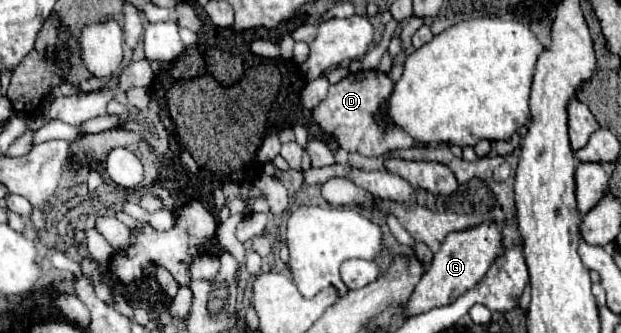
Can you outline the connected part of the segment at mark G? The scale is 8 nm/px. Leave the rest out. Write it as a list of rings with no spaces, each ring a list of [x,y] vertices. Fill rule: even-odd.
[[[484,221],[468,231],[454,231],[446,237],[440,251],[434,255],[432,265],[428,267],[426,275],[416,285],[414,293],[406,303],[406,317],[430,311],[434,307],[444,307],[456,301],[462,293],[474,287],[488,271],[488,267],[496,261],[498,251],[502,247],[502,229],[496,221]]]

